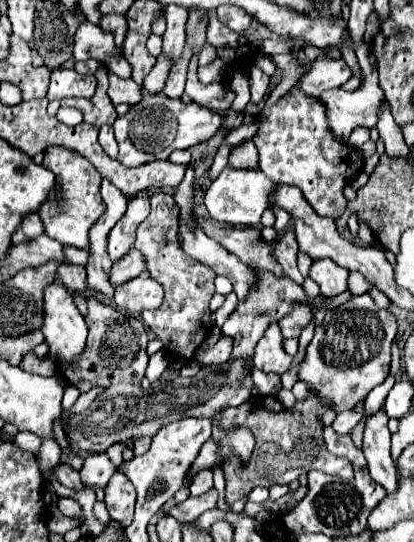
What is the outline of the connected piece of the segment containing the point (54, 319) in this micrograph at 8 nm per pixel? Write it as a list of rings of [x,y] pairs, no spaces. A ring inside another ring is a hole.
[[[56,282],[44,288],[42,334],[54,360],[62,358],[70,364],[84,350],[88,334],[84,316],[78,312],[72,294]]]

